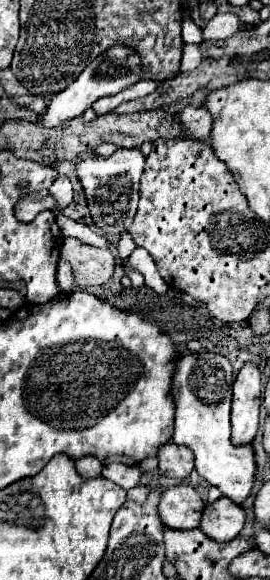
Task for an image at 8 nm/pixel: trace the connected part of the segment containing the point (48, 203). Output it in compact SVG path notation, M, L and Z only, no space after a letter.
M47 189L37 191L37 193L31 193L29 197L21 199L19 205L17 205L17 219L23 221L23 223L29 223L29 221L33 221L35 215L39 215L41 211L53 211L55 215L59 213L57 201L49 195Z

